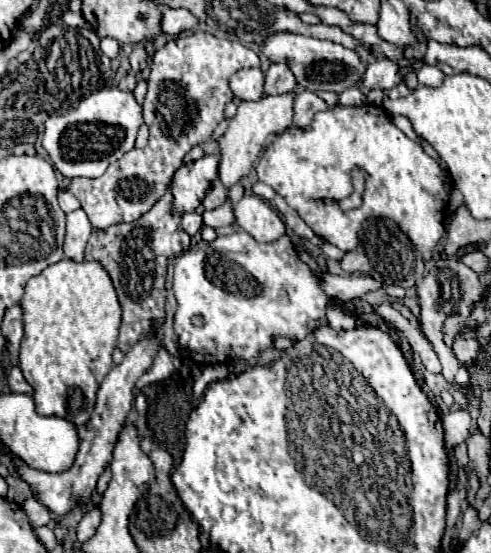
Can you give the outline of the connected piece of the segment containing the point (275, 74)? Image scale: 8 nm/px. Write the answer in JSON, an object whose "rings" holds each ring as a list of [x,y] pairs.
{"rings":[[[273,63],[267,73],[265,73],[265,87],[263,95],[283,95],[283,93],[293,93],[297,89],[293,73],[287,69],[283,63]]]}

